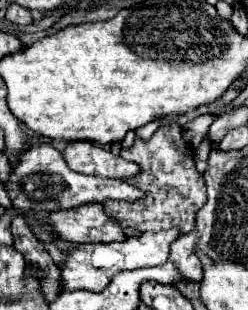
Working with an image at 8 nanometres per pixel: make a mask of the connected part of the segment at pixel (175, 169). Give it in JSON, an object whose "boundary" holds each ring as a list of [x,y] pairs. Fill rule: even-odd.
{"boundary":[[[178,123],[160,125],[156,133],[144,141],[136,137],[130,149],[122,149],[120,155],[128,161],[140,165],[140,173],[130,177],[126,183],[138,187],[146,195],[134,203],[130,201],[104,201],[104,211],[116,219],[122,227],[132,229],[178,229],[180,233],[190,233],[196,227],[196,213],[206,201],[206,181],[196,171],[194,151],[182,137],[182,127]]]}

